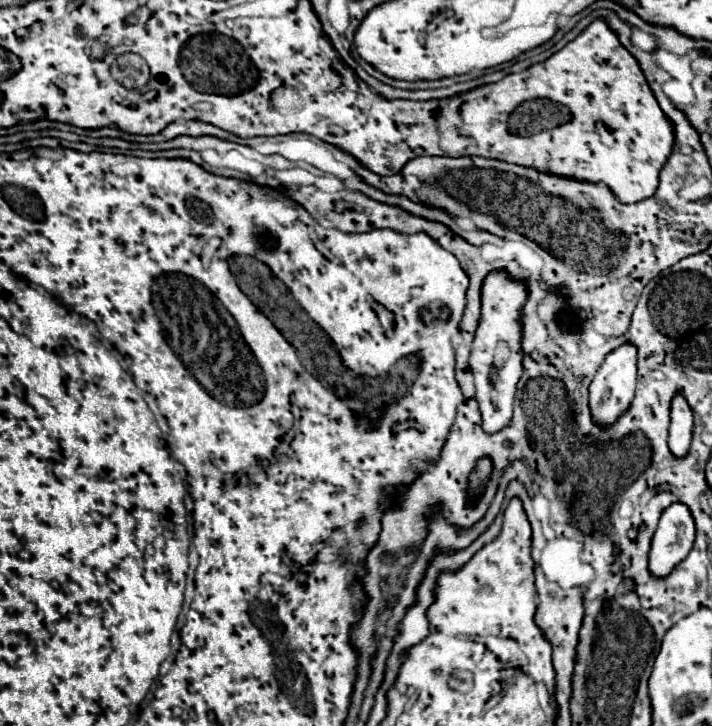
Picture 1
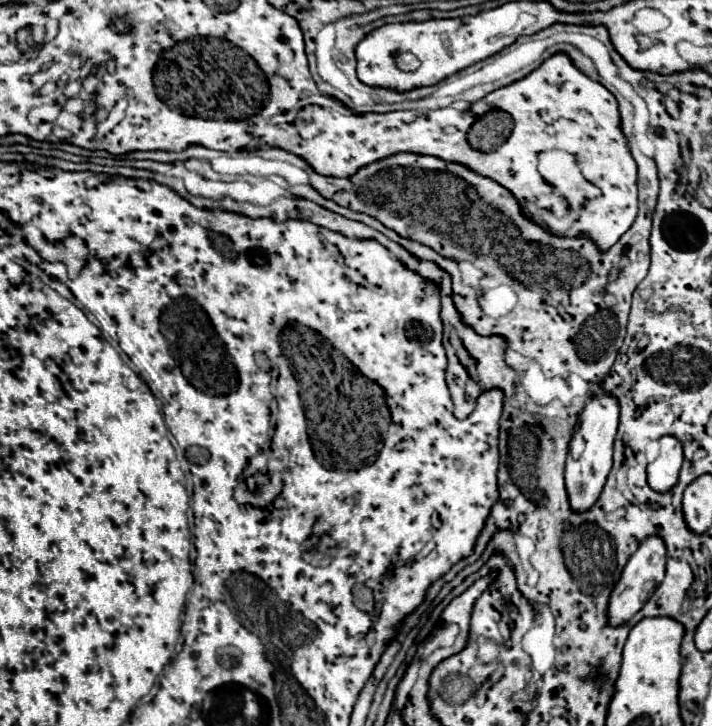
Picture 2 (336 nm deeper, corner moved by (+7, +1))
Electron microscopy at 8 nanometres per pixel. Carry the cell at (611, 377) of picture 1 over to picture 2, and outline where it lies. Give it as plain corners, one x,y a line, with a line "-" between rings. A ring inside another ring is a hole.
599,393
597,397
587,399
587,405
585,405
585,409
579,417
579,425
577,425
577,431
581,433
581,437
585,441
585,449
575,459
569,453
567,465
565,465
565,489
567,489
571,511
585,513
599,499
605,479
611,471
611,463
613,463
613,439
617,433
617,425
619,425
619,403
615,397
611,397
607,393

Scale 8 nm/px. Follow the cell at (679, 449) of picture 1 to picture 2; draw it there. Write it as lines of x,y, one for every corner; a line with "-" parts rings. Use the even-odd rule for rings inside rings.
663,437
663,439
659,439
659,443
661,443
661,453
647,467
649,469
647,483
653,491
665,493
671,487
675,487
675,483
677,483
679,469
683,463
683,449
675,437

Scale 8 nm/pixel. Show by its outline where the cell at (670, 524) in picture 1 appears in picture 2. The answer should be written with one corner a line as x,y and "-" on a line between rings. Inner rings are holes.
645,539
639,549
629,557
627,565
623,567
623,573
619,577
619,581
615,583
613,591
611,591
611,597
609,597
609,607
607,607
607,621
611,627
619,627
623,623
627,623
645,603
645,593
643,593
643,585
645,583
653,583
653,585
659,585
663,581
663,575
665,575
665,547
663,547
663,541
661,539

